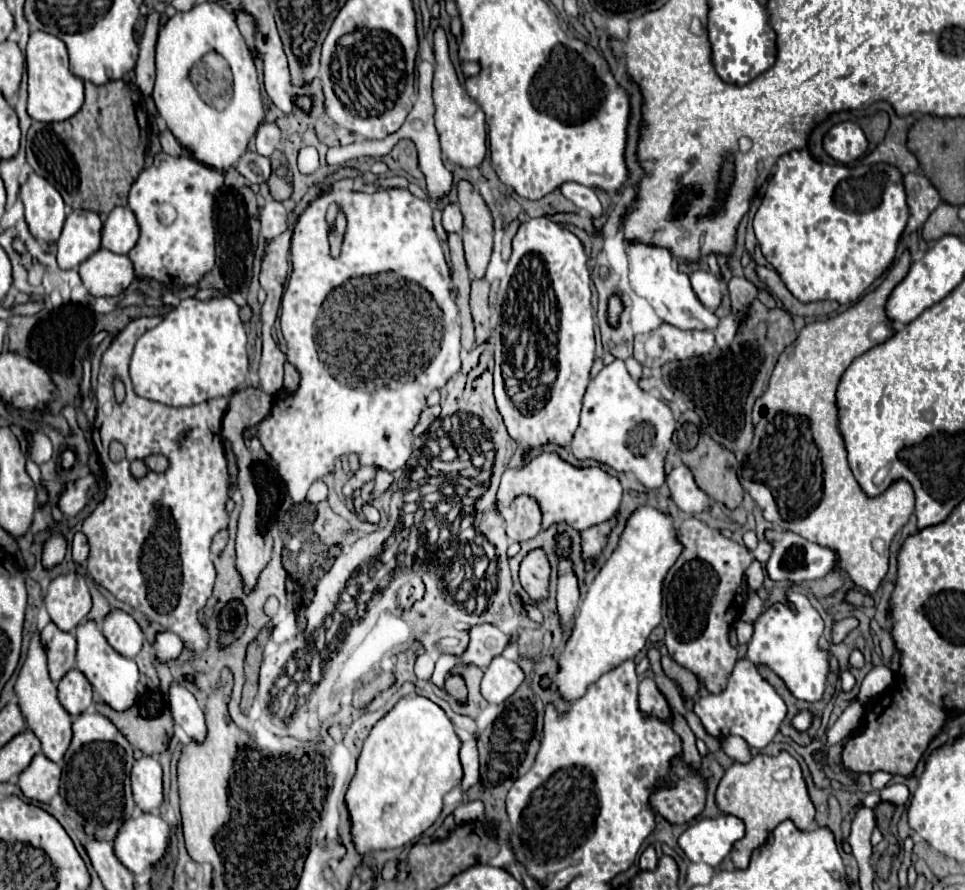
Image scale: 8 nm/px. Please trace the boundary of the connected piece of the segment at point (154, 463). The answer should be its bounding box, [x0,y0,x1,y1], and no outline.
[144,455,168,473]

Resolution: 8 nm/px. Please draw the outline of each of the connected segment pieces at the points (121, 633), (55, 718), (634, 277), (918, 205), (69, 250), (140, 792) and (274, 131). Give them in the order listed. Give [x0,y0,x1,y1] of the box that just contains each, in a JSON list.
[[102,611,144,657],[14,631,72,763],[626,241,718,331],[904,171,942,235],[58,209,102,269],[132,757,164,813],[256,121,280,157]]

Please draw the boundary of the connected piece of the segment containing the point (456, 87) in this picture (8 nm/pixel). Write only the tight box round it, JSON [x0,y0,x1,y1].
[434,29,486,169]

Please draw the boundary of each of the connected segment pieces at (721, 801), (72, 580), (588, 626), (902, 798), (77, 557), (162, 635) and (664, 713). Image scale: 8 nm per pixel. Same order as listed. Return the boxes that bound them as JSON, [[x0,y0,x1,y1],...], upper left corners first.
[[716,753,814,869],[46,573,92,629],[542,505,684,701],[880,785,910,805],[72,533,88,565],[154,631,182,665],[638,677,672,721]]

